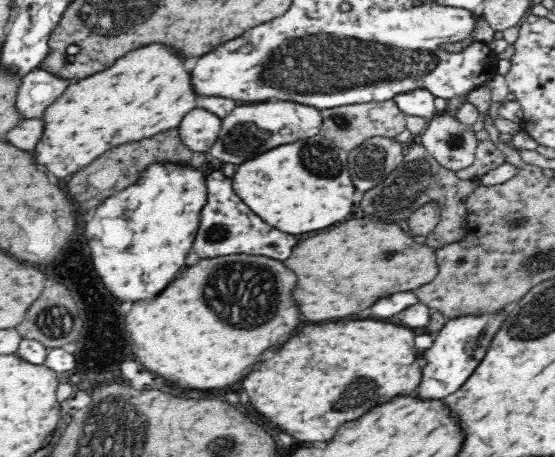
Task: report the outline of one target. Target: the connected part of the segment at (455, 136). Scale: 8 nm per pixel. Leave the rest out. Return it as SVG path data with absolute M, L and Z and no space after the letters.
M442 111L427 120L425 128L416 140L419 140L438 161L438 164L441 164L444 168L454 171L464 170L468 166L472 166L480 142L476 139L476 131L472 127L473 124L464 124L456 118L456 115Z

